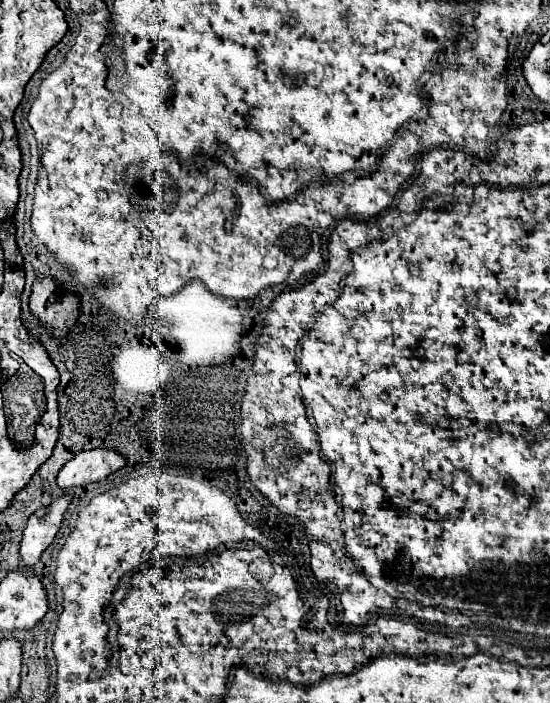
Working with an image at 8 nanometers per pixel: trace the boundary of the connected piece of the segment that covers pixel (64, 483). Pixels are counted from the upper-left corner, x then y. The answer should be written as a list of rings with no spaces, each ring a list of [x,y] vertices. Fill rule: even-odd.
[[[108,449],[82,451],[60,469],[56,483],[60,489],[72,489],[78,485],[106,479],[110,473],[118,471],[124,465],[126,459],[116,451],[108,451]]]

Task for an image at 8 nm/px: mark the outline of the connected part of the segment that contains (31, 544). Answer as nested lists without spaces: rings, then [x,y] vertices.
[[[64,495],[56,499],[50,507],[44,507],[30,515],[20,543],[20,559],[24,571],[30,571],[40,561],[42,551],[52,543],[54,535],[62,525],[62,515],[70,505],[70,499],[72,499],[70,495]]]

